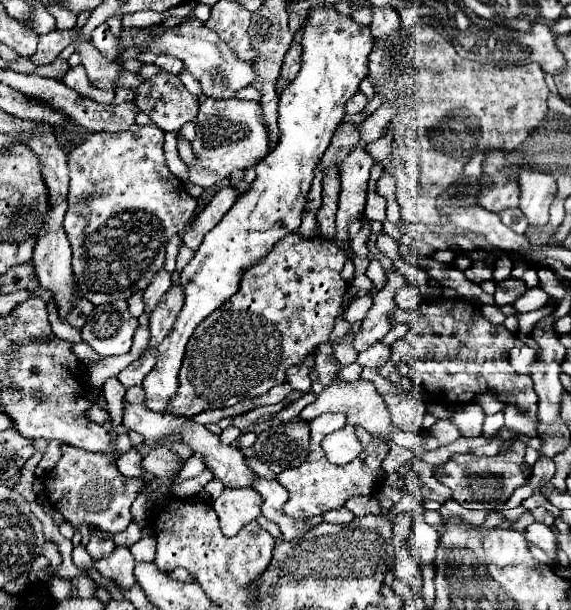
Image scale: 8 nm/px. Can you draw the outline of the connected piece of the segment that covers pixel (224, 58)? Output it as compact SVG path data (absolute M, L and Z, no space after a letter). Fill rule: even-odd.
M190 17L180 25L164 27L164 29L156 29L156 27L122 29L120 41L124 43L126 49L140 47L140 53L156 53L156 55L168 55L180 59L188 69L188 73L192 73L194 79L200 81L202 93L212 99L230 99L238 89L254 83L256 79L250 63L236 59L234 53L228 49L228 45L214 31L208 31L208 27L204 27L202 21L198 21L196 17Z

